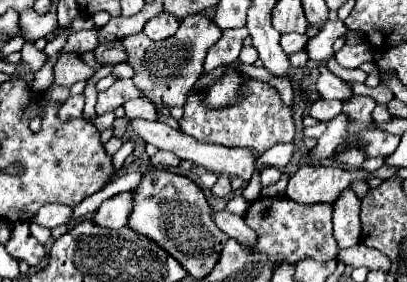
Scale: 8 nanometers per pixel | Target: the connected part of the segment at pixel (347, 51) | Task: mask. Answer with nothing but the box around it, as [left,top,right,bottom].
[335,42,373,68]

